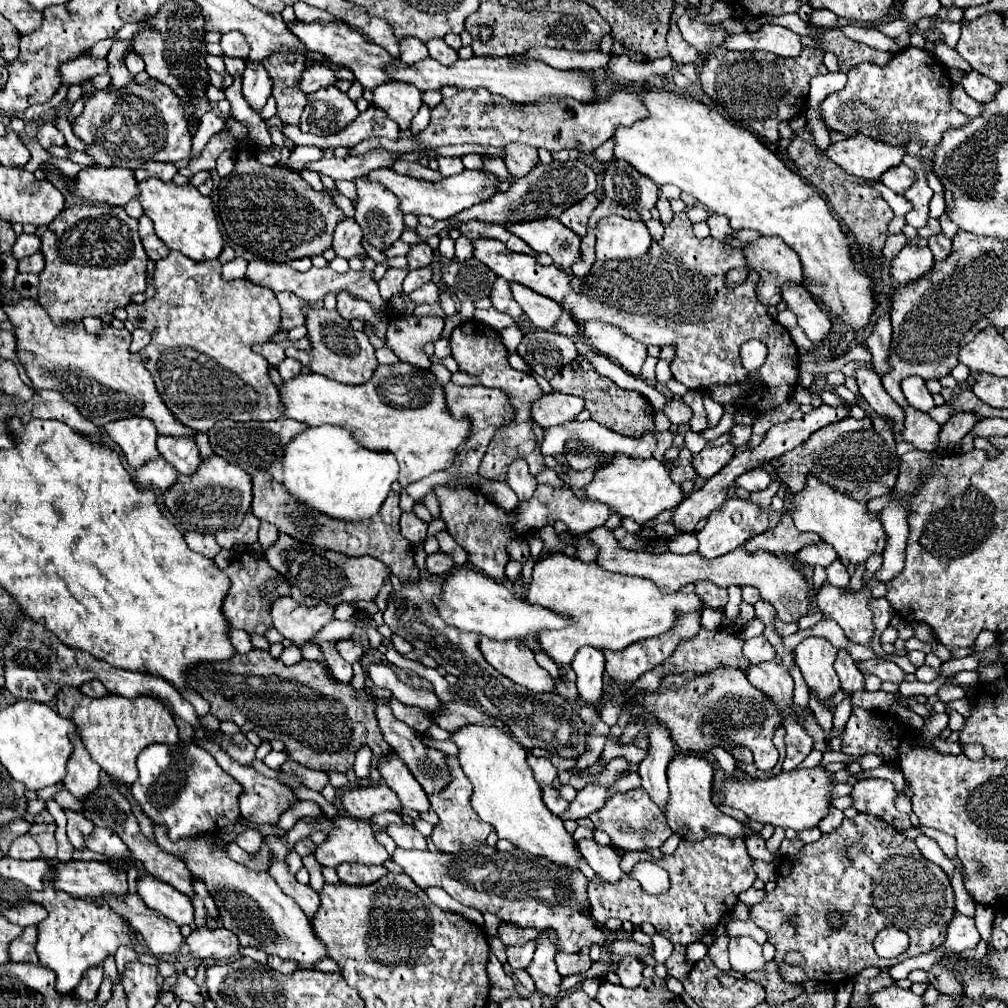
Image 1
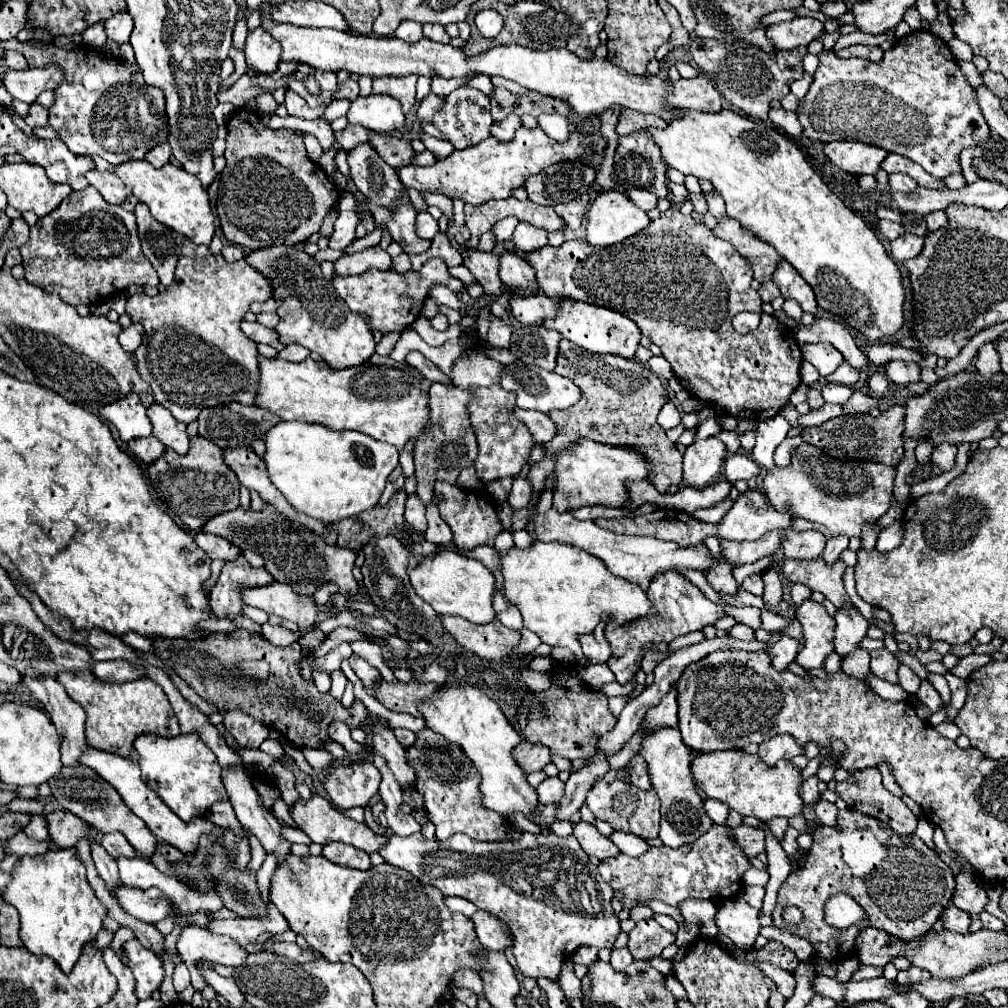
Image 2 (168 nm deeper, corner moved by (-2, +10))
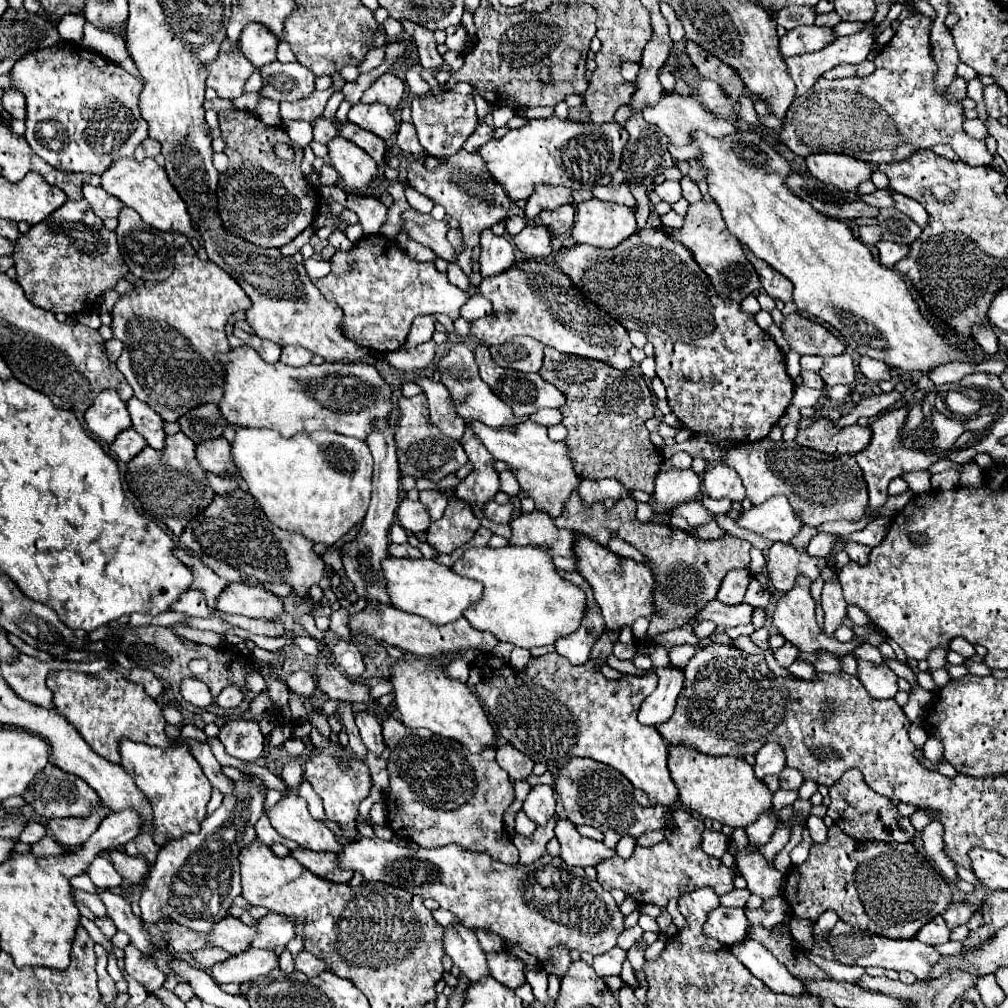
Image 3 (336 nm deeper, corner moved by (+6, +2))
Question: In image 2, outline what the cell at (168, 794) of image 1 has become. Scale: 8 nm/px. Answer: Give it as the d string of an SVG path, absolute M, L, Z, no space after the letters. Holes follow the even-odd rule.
M150 733L138 735L134 739L134 749L140 755L144 783L156 791L182 821L206 817L214 801L226 799L226 789L222 789L220 781L222 767L198 733L186 733L178 737L160 737Z

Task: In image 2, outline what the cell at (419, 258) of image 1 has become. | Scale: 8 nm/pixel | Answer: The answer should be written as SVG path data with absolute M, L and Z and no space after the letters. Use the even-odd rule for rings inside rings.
M400 201L396 203L392 209L392 217L388 219L388 229L394 237L394 241L398 241L406 253L422 253L428 249L428 241L426 239L418 239L416 231L414 231L414 223L416 223L416 209L412 207L410 201Z

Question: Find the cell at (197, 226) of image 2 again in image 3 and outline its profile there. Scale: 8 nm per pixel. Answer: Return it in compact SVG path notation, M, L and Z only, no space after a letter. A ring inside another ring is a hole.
M118 159L102 173L102 189L108 191L110 195L118 197L124 205L132 207L138 211L144 223L158 231L168 231L168 233L180 233L186 237L194 237L196 229L192 225L192 217L186 209L186 203L170 185L170 179L166 177L164 167L160 167L154 159L146 159L138 163L136 159Z

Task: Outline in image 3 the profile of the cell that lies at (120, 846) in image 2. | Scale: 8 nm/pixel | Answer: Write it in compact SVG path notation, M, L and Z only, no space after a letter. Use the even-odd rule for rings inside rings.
M112 851L110 861L112 861L114 869L130 883L142 883L146 873L150 871L150 865L146 865L146 861L142 857L128 857L122 851Z

